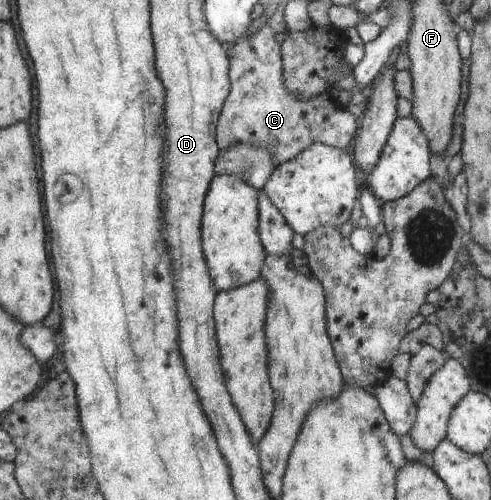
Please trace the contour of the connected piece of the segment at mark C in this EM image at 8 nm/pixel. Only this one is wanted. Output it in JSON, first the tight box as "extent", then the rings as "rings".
{"extent":[219,24,358,166],"rings":[[[267,24],[250,40],[242,39],[232,48],[231,94],[219,116],[220,148],[252,141],[271,152],[275,166],[294,159],[312,143],[346,148],[358,130],[356,118],[346,109],[339,109],[336,99],[328,100],[322,94],[316,99],[299,101],[287,91],[283,80],[282,48],[275,35]]]}

